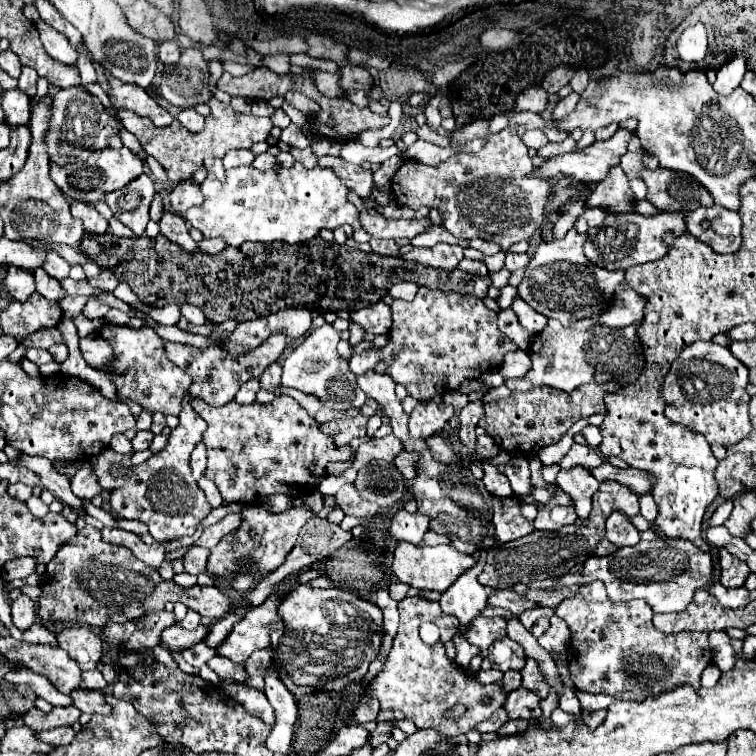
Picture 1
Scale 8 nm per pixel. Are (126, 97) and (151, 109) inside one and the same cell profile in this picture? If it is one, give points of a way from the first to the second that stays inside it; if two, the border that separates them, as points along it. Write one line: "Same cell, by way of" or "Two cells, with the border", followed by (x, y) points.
Same cell, by way of (139, 104)

